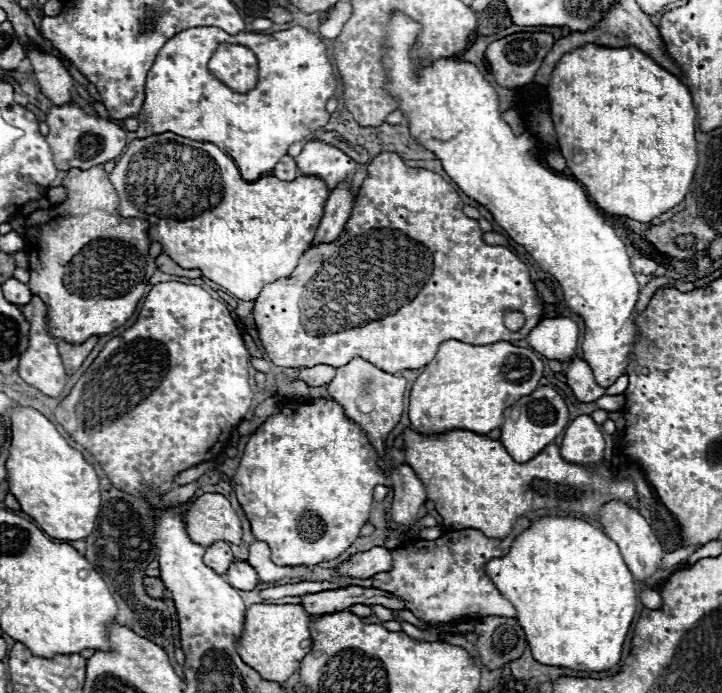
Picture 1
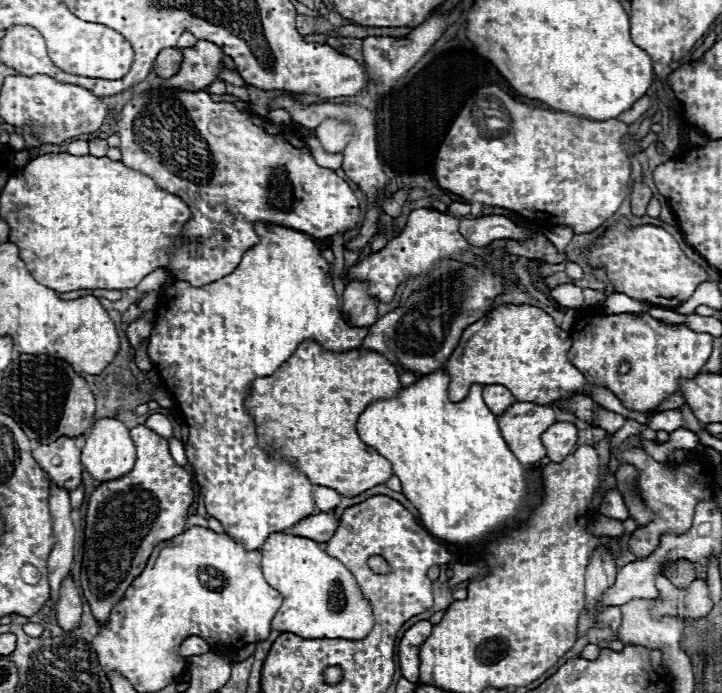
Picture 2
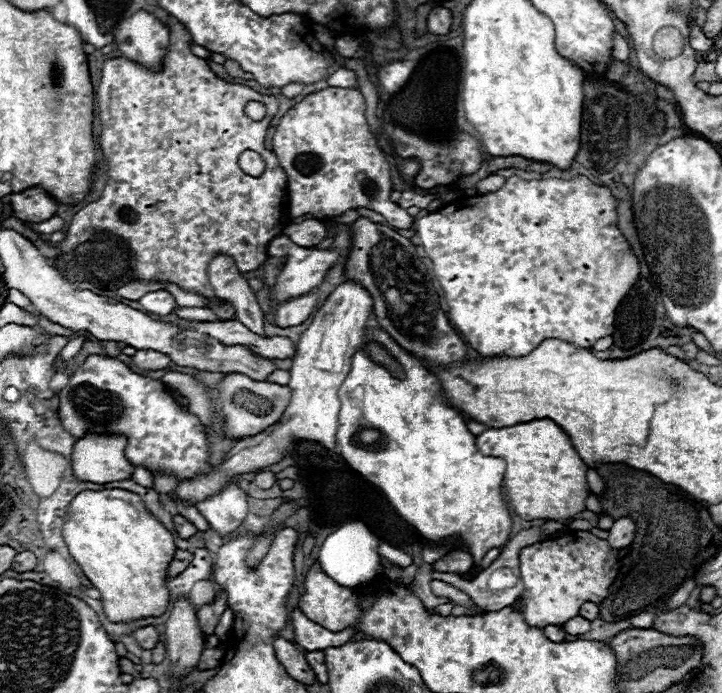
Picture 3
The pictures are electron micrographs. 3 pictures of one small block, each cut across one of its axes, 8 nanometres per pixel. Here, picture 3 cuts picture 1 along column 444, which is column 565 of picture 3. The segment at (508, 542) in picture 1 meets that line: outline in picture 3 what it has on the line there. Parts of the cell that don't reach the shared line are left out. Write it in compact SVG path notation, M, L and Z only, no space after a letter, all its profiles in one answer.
M566 532L556 540L546 540L522 548L520 552L520 578L524 582L524 594L520 598L520 614L530 626L560 626L580 614L584 600L602 602L610 584L620 570L618 550L610 548L606 540L596 538L590 532Z

